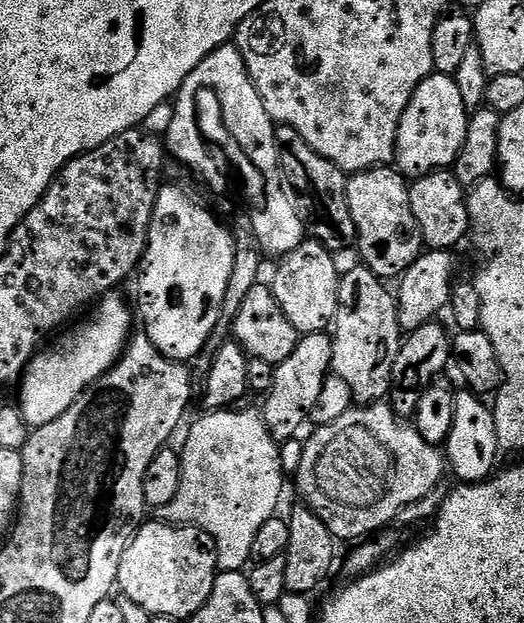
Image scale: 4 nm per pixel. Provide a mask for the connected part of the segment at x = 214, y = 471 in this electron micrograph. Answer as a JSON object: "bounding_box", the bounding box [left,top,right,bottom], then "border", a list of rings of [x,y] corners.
{"bounding_box":[158,410,284,572],"border":[[[238,410],[207,411],[207,416],[200,417],[191,426],[186,436],[186,445],[180,448],[180,488],[172,502],[158,510],[159,519],[163,523],[196,527],[213,538],[217,550],[217,566],[221,572],[243,571],[251,563],[253,539],[264,522],[277,515],[284,490],[280,444],[268,430],[261,411],[234,411]]]}

